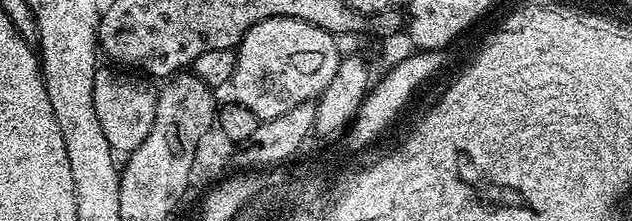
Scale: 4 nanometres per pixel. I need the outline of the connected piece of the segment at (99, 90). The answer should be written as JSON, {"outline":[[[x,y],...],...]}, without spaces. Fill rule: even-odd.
{"outline":[[[113,67],[108,68],[96,68],[93,81],[94,110],[111,149],[127,155],[144,141],[152,129],[157,93],[154,88],[151,89],[148,80]]]}

